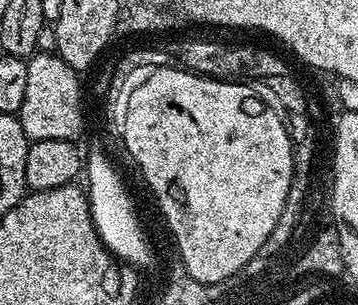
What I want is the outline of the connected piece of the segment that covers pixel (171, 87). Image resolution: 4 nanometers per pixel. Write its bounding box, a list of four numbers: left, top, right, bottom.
[120,66,294,280]

